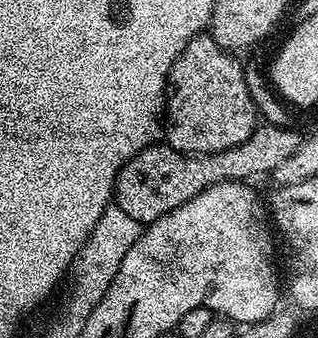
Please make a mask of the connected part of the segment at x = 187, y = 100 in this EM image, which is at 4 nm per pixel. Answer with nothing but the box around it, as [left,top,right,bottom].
[164,34,260,152]

